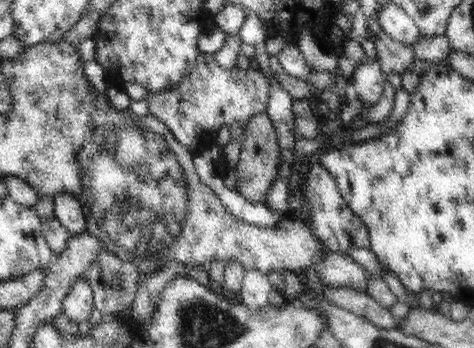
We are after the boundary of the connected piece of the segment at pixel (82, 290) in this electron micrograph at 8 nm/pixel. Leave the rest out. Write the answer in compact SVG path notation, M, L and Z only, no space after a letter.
M80 277L68 291L61 313L80 325L80 323L89 319L94 306L93 290L88 281Z

